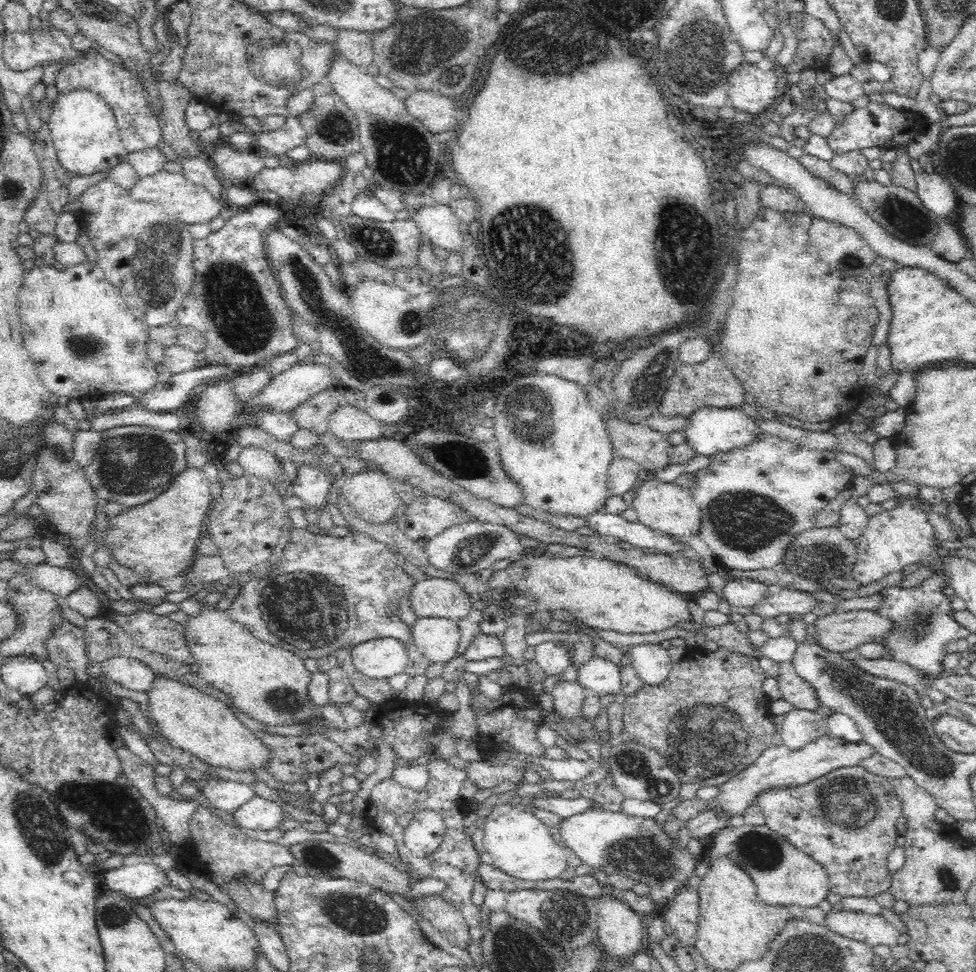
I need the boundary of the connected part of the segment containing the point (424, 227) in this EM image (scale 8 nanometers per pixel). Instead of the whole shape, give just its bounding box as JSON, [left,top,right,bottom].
[412,203,464,255]

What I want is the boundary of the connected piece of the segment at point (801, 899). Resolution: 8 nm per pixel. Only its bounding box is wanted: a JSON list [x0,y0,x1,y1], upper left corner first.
[704,823,829,908]

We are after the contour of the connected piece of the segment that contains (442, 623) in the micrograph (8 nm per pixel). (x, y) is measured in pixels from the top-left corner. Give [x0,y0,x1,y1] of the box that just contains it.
[411,618,460,665]

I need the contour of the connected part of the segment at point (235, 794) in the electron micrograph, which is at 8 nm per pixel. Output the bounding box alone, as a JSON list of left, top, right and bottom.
[202,780,255,815]

